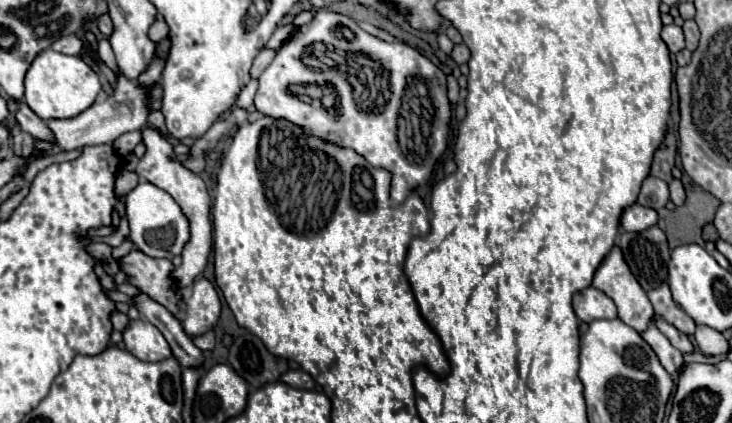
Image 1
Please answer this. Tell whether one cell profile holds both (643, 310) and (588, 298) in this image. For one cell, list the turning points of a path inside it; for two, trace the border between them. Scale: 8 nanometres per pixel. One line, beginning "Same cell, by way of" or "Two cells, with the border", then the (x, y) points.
Two cells, with the border (591, 286), (596, 287), (599, 291), (603, 291), (605, 295), (613, 299), (617, 306), (618, 318)

